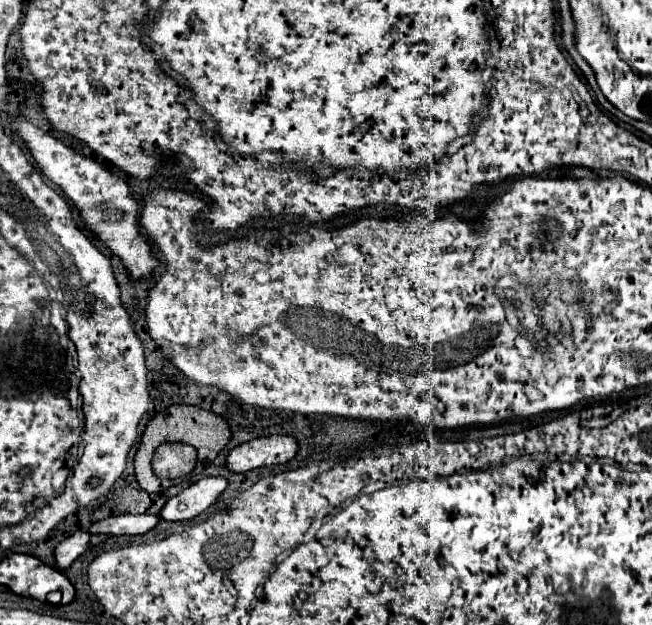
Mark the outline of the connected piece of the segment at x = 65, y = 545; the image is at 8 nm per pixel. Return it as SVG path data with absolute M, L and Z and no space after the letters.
M78 531L74 535L70 535L68 539L64 539L58 547L56 547L56 563L58 569L66 569L70 567L90 545L90 533Z

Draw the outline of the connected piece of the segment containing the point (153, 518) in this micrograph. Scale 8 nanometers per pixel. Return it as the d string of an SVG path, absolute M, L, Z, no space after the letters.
M114 515L102 521L96 521L90 527L90 533L110 533L110 535L142 535L156 527L160 521L158 515Z

